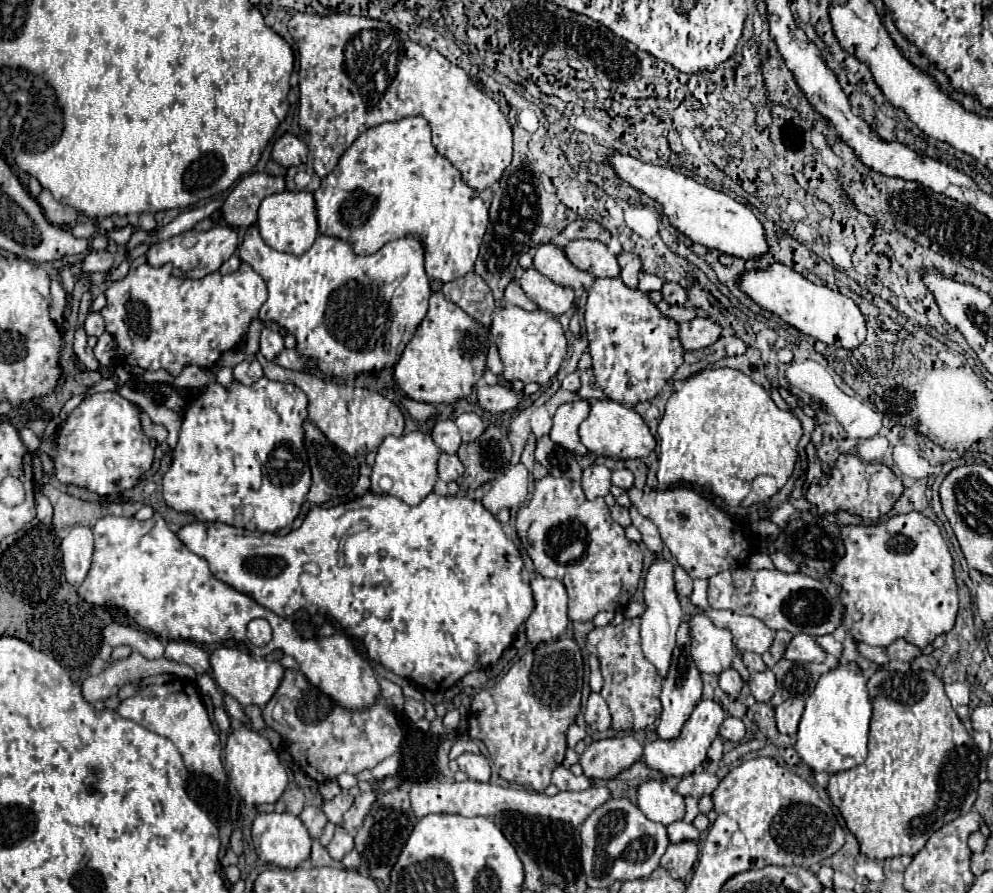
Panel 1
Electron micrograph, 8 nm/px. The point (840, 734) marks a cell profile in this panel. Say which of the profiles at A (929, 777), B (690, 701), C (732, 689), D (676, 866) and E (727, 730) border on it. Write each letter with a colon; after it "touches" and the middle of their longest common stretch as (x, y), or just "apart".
A: touches (868, 732)
B: apart
C: apart
D: apart
E: apart

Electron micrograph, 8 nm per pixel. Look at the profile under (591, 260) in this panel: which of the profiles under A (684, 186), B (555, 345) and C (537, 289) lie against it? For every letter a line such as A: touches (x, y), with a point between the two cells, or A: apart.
A: apart
B: apart
C: apart

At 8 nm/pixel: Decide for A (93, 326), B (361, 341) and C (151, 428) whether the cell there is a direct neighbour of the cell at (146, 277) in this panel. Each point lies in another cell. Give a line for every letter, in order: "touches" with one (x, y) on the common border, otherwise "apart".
A: touches (103, 320)
B: touches (261, 278)
C: apart

